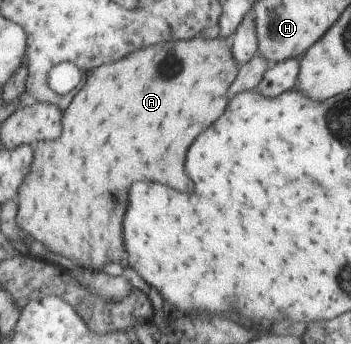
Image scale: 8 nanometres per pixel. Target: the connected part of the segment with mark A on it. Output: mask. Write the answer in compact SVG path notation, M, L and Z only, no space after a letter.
M212 33L208 40L198 36L191 41L169 42L145 47L119 63L97 67L81 91L73 94L73 102L64 111L61 138L35 145L31 173L18 196L17 223L34 242L48 252L69 259L77 267L100 272L105 263L128 259L123 237L123 215L129 203L129 189L135 181L151 179L171 185L183 193L193 193L195 183L185 173L185 157L191 143L211 127L229 106L229 89L240 74L232 38Z

